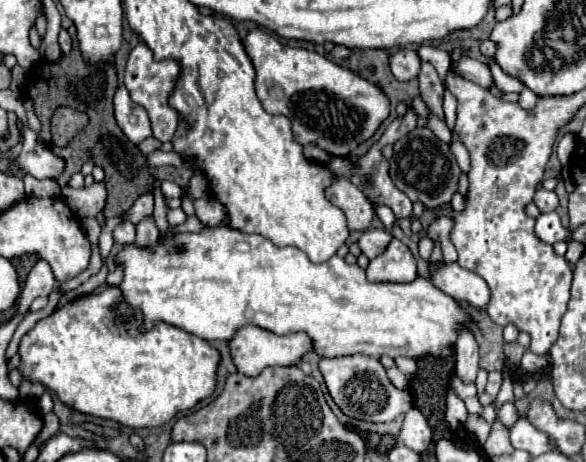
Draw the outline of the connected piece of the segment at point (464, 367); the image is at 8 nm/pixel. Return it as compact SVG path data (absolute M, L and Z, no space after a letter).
M469 328L457 330L455 370L465 382L475 382L475 376L477 376L477 370L479 370L479 350L477 350L475 336Z

